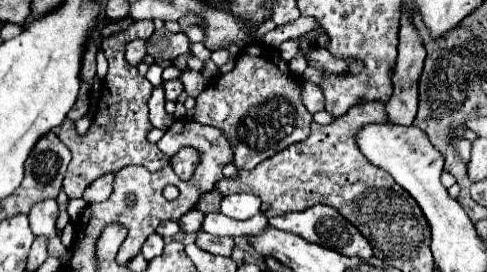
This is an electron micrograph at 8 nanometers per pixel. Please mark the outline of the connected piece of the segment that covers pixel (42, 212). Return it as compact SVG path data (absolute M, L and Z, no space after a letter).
M45 199L37 205L33 205L29 213L31 231L35 237L47 237L49 239L49 255L63 255L65 245L61 243L61 231L57 229L57 215L59 207L55 199Z

